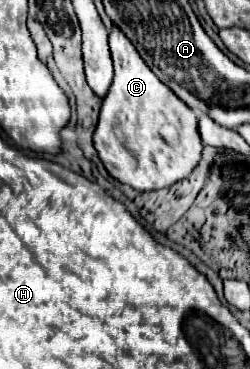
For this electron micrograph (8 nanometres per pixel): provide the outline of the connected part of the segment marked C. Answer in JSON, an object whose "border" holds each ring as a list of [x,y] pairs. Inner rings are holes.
{"border":[[[117,28],[109,34],[109,48],[115,78],[111,90],[103,98],[99,124],[93,136],[95,150],[107,172],[137,190],[159,190],[187,178],[203,150],[193,110],[149,70],[133,44]]]}

